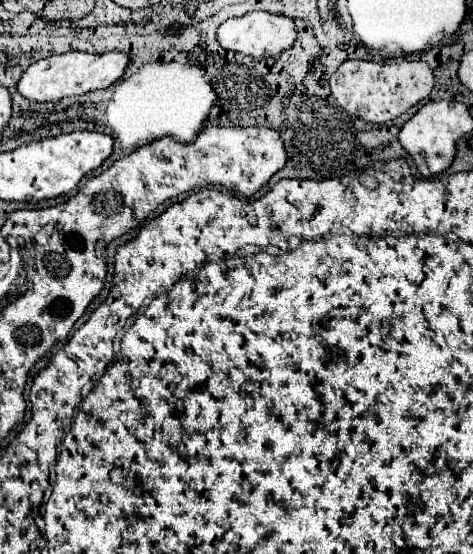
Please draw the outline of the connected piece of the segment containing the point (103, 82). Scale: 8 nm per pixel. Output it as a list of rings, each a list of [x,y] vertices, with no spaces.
[[[68,52],[60,56],[50,56],[34,62],[18,80],[16,90],[32,102],[56,102],[66,96],[80,96],[90,90],[108,88],[124,74],[126,64],[128,64],[128,56],[122,52],[106,52],[106,54]]]

